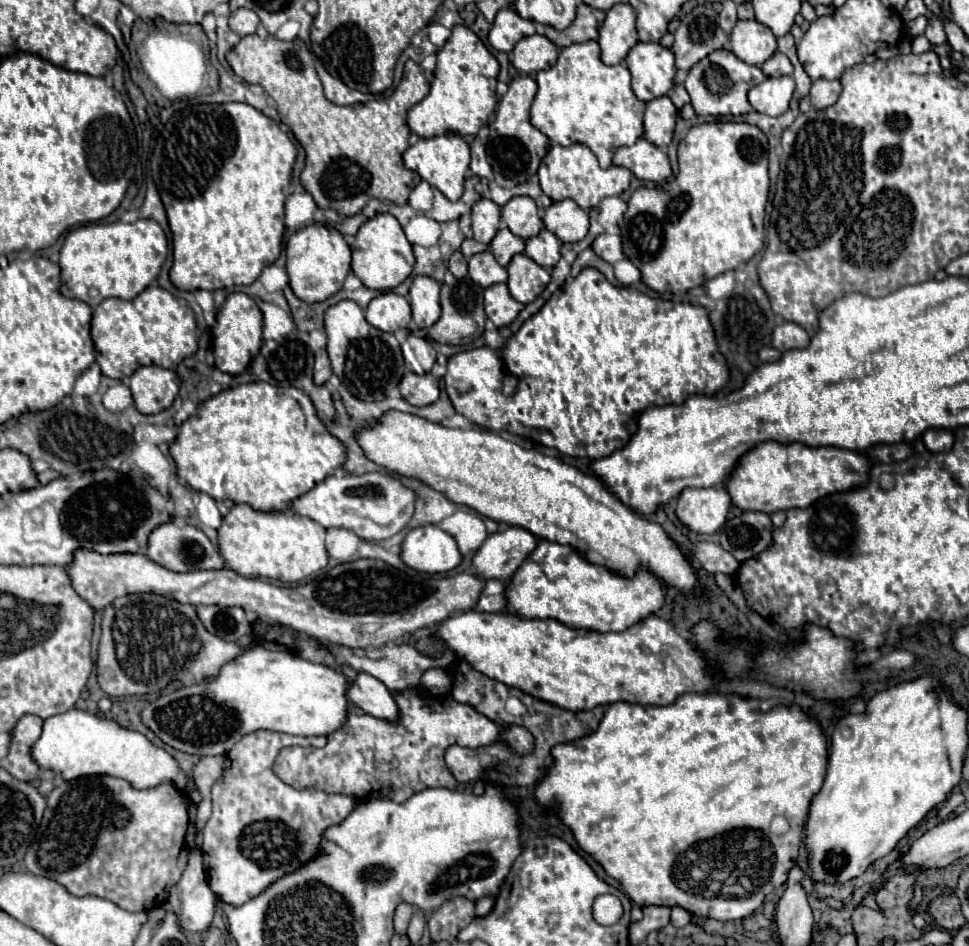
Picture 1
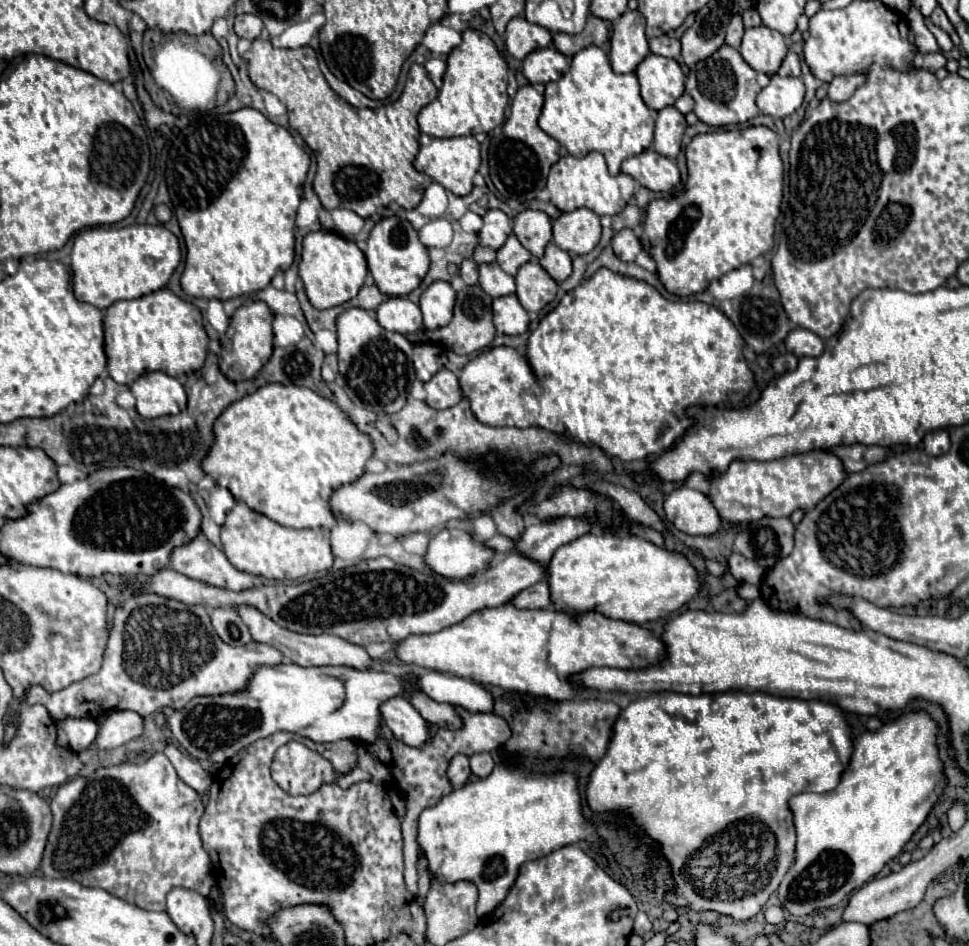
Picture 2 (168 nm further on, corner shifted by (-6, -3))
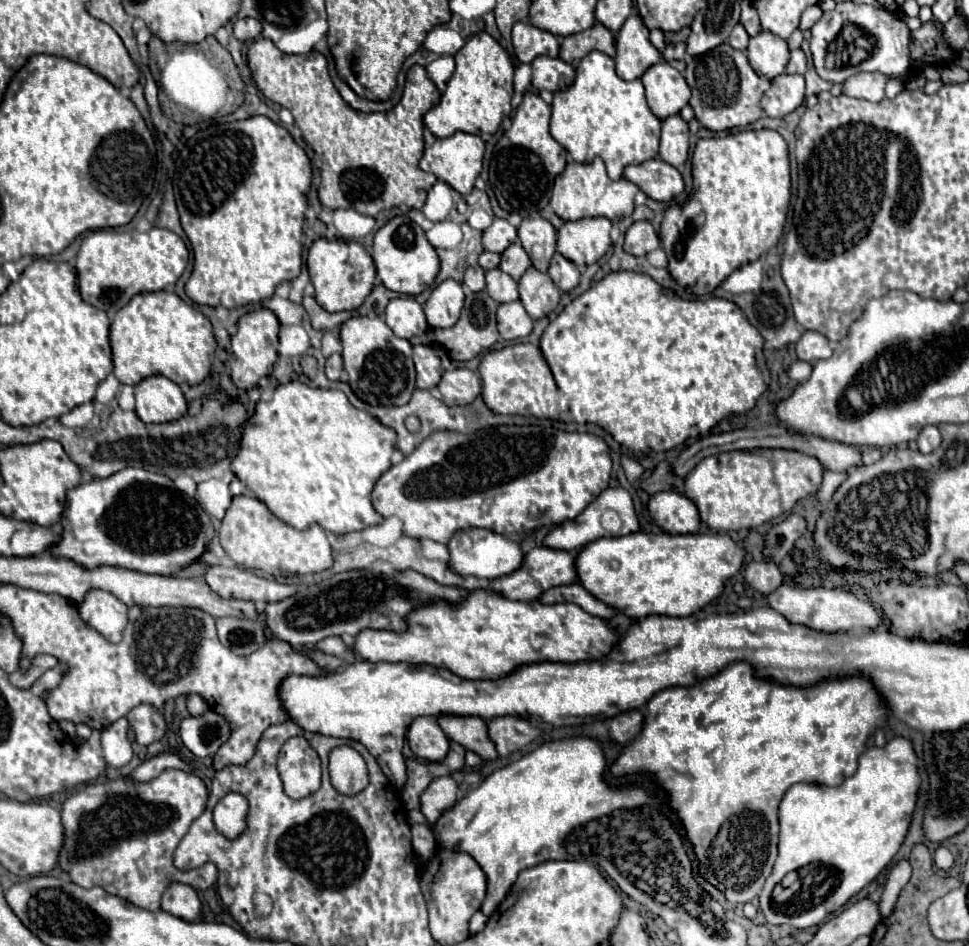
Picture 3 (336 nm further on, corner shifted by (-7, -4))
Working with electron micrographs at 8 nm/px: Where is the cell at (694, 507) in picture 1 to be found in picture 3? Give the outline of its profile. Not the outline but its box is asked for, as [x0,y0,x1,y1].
[649,491,701,533]

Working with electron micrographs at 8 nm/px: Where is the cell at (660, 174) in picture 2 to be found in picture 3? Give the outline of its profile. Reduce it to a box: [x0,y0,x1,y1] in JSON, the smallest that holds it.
[623,157,685,203]

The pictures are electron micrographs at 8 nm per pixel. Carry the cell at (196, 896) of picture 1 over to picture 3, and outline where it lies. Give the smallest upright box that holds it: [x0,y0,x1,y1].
[161,883,201,921]

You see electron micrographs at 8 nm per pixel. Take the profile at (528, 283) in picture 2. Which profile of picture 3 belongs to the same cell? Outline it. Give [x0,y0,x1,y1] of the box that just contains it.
[519,267,561,319]

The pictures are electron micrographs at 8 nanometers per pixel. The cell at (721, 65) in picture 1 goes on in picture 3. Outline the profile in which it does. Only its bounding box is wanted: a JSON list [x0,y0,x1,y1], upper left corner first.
[685,43,763,131]

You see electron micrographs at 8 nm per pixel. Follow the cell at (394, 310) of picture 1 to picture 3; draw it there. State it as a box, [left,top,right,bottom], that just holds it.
[385,297,427,339]

